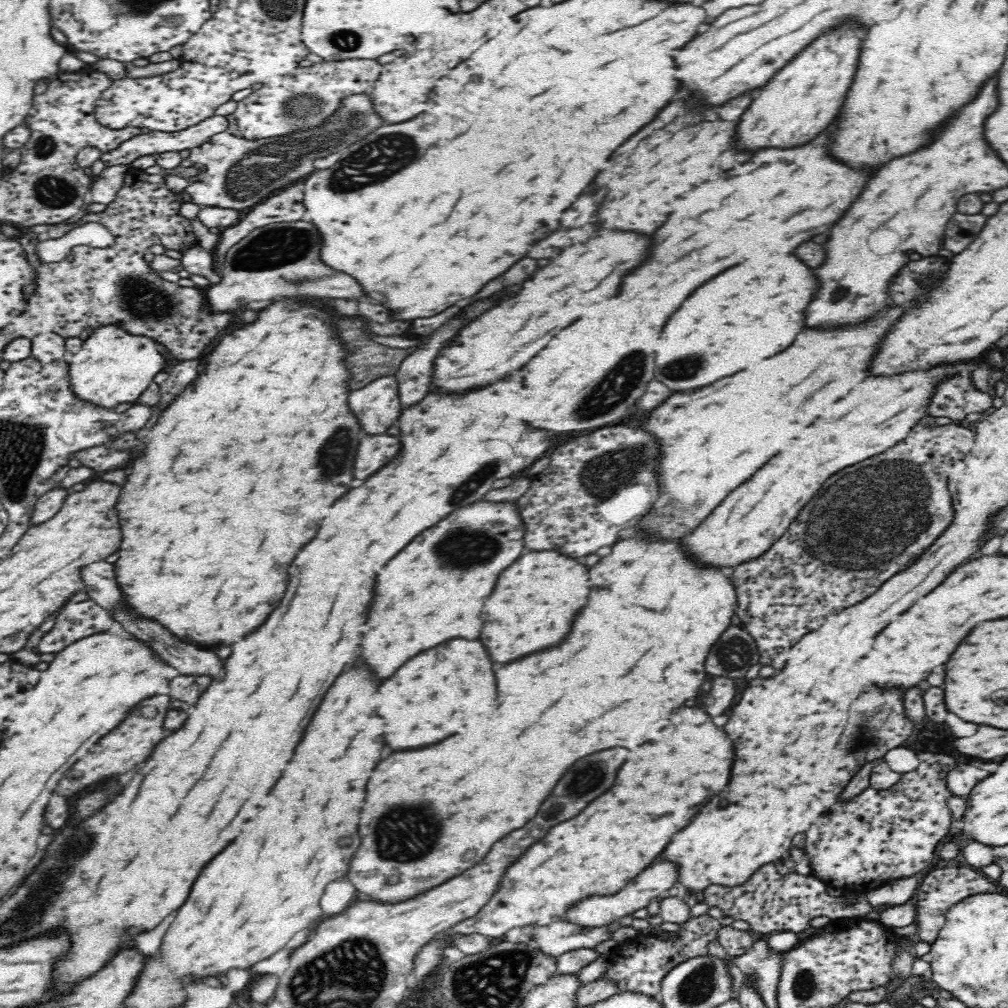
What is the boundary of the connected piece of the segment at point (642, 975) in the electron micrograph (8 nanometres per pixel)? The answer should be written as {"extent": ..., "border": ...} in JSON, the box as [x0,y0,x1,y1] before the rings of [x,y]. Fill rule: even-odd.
{"extent":[604,912,722,997],"border":[[[706,912],[701,915],[690,915],[677,931],[664,939],[661,935],[638,935],[619,944],[611,954],[612,967],[604,975],[618,981],[620,991],[642,992],[658,997],[664,975],[679,962],[696,955],[706,955],[707,945],[717,940],[718,929],[722,926],[720,917]]]}

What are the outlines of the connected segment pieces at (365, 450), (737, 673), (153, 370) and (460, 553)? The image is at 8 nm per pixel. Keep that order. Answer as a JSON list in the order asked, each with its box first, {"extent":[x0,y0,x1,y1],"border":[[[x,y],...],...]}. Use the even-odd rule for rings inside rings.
[{"extent":[354,434,400,478],"border":[[[374,434],[364,436],[360,440],[356,460],[354,460],[354,478],[368,478],[378,468],[382,468],[400,448],[398,438],[386,436],[386,434]]]},{"extent":[706,627,759,678],"border":[[[742,627],[728,628],[726,634],[712,648],[706,670],[714,676],[726,678],[742,678],[746,670],[759,662],[757,642]]]},{"extent":[69,326,164,410],"border":[[[118,326],[100,327],[69,361],[69,386],[74,397],[105,410],[114,410],[118,404],[136,403],[164,368],[164,358],[156,351],[156,345],[146,336],[126,334]]]},{"extent":[362,501,524,678],"border":[[[515,501],[474,502],[460,510],[454,510],[448,518],[436,526],[424,530],[414,538],[384,572],[378,574],[378,594],[370,610],[368,626],[372,628],[362,638],[362,654],[376,668],[380,678],[392,676],[410,656],[420,650],[432,648],[454,636],[478,638],[484,626],[484,602],[492,594],[496,578],[520,558],[524,550],[524,534],[520,509]]]}]

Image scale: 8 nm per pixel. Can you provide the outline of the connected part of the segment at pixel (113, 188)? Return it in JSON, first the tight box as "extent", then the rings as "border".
{"extent":[88,164,131,204],"border":[[[121,164],[104,167],[101,174],[94,177],[88,198],[92,202],[102,202],[102,204],[114,202],[118,191],[124,186],[127,173],[131,168],[131,165]]]}

